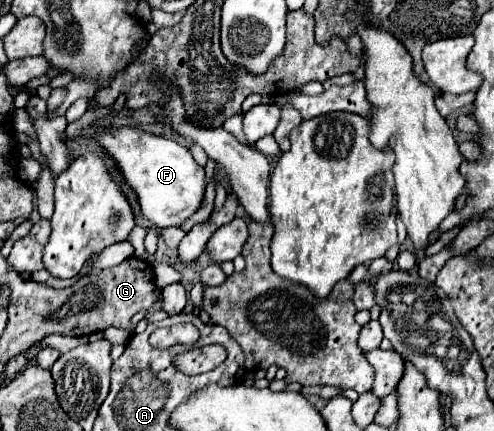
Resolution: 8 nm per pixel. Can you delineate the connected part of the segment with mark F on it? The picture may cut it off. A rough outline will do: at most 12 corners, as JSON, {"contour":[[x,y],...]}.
{"contour":[[139,127],[93,135],[143,217],[179,227],[205,171],[181,143]]}

